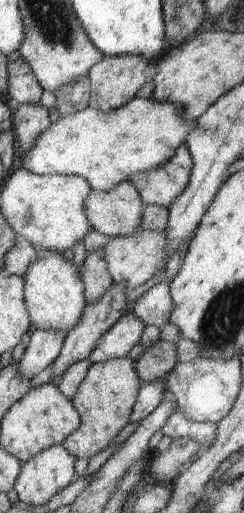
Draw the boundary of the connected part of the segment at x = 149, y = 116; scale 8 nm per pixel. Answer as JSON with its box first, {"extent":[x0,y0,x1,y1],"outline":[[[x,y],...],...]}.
{"extent":[21,96,195,191],"outline":[[[134,96],[126,105],[101,112],[86,108],[52,122],[33,148],[26,152],[21,167],[47,176],[64,174],[84,178],[92,190],[110,191],[129,175],[160,167],[184,144],[195,120],[186,120],[183,109],[173,103]]]}

